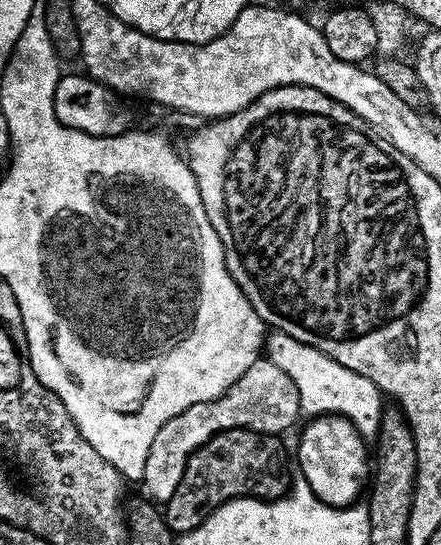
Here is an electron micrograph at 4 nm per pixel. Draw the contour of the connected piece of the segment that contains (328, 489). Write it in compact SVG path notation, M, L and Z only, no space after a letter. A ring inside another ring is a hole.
M319 415L307 423L310 424L298 435L300 477L308 481L312 493L328 505L348 507L357 504L358 494L361 491L363 494L364 484L372 471L371 460L370 463L366 460L366 447L362 444L364 437L343 415Z

